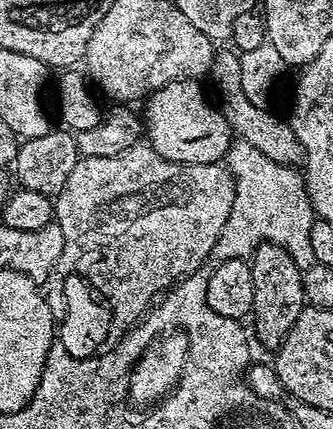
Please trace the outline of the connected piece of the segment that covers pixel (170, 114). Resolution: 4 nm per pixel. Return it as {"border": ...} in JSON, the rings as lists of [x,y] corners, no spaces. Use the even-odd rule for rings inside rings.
{"border":[[[196,79],[171,81],[144,100],[143,131],[159,157],[176,163],[221,163],[228,156],[235,136],[201,85]]]}

